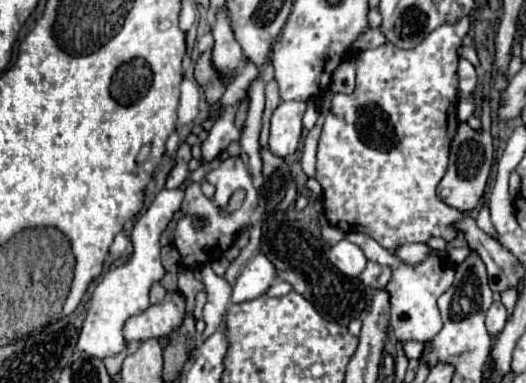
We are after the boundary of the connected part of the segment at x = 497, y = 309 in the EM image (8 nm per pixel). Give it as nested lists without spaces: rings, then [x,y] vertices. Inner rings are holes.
[[[495,302],[495,304],[487,310],[487,320],[485,320],[489,334],[495,336],[497,332],[501,332],[503,326],[505,326],[505,322],[507,322],[507,310],[505,310],[505,306],[503,306],[501,302]]]

